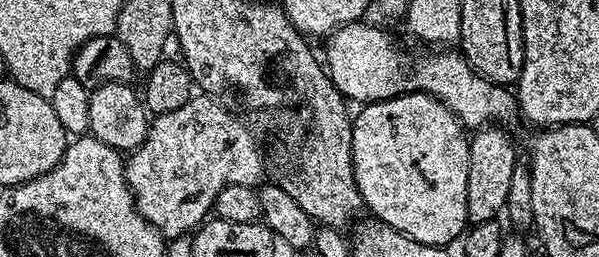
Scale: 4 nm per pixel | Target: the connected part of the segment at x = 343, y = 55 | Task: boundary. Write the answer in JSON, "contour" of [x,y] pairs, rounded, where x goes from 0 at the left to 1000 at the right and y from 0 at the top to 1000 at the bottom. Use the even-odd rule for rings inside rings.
{"contour":[[[606,78],[589,82],[586,97],[573,97],[569,113],[546,132],[548,195],[539,233],[548,300],[583,397],[643,393],[671,362],[698,358],[716,362],[731,385],[776,494],[815,494],[828,479],[821,471],[848,471],[863,451],[860,374],[843,335],[801,296],[773,206],[735,198],[730,222],[701,222],[688,253],[686,214],[668,191],[654,136],[649,117],[609,97]],[[688,268],[694,280],[689,300]]]}

